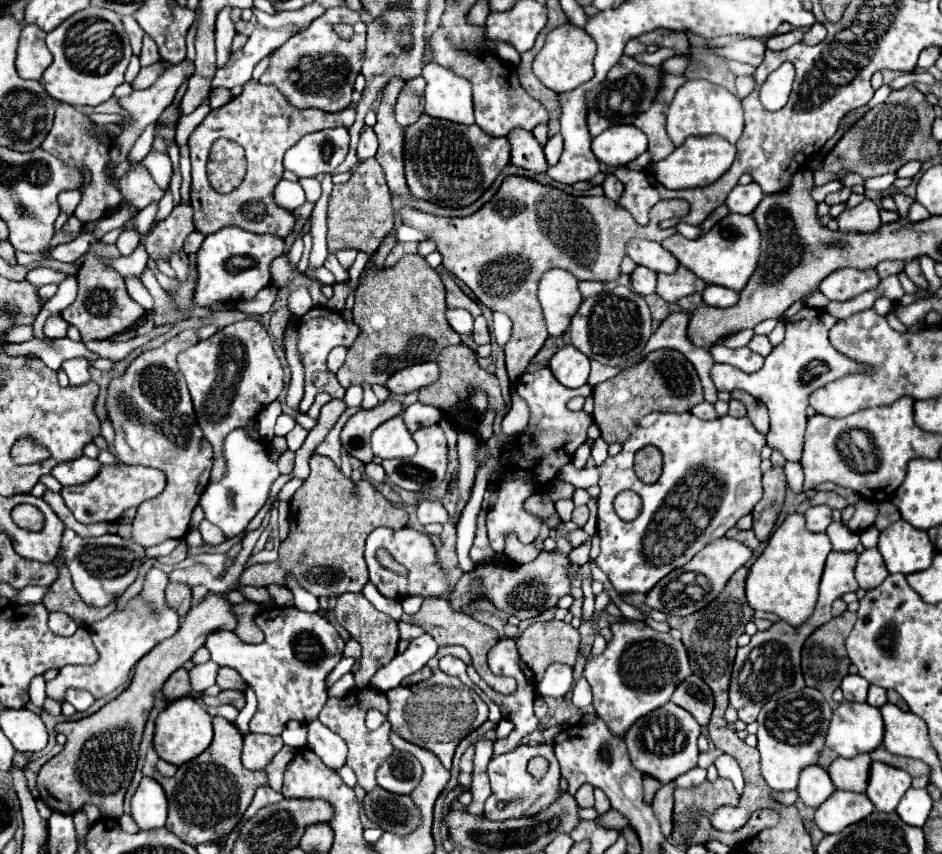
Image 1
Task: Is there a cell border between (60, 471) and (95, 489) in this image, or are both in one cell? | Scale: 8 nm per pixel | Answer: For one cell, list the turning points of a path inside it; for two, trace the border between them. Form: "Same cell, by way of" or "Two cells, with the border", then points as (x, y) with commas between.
Two cells, with the border (63, 487), (74, 487), (79, 486), (80, 484), (90, 482), (90, 480), (93, 480), (100, 473), (100, 470), (103, 468), (103, 466)

